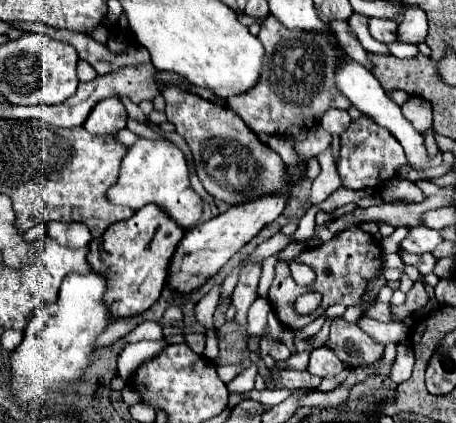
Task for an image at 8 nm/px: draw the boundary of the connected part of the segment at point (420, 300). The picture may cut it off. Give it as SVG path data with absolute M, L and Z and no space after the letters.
M423 280L414 282L406 297L406 301L402 305L393 305L391 307L395 322L402 322L406 317L411 316L415 311L420 310L426 305L428 296L425 282Z

